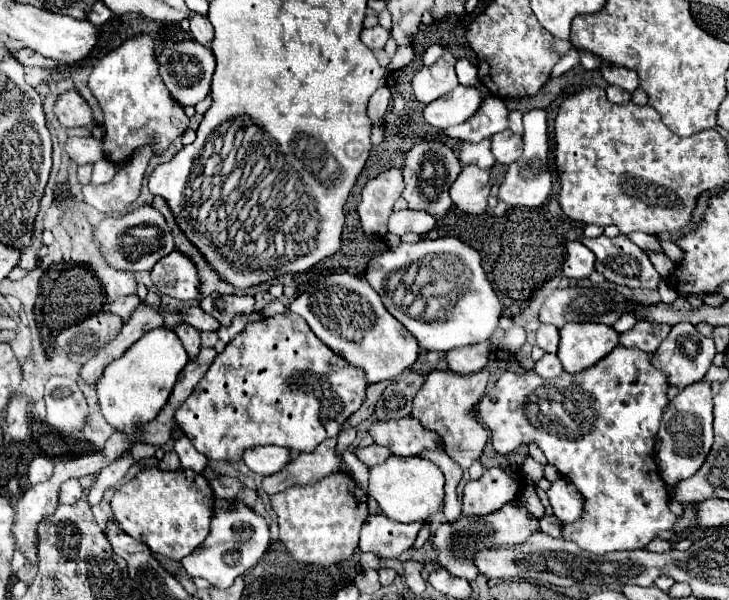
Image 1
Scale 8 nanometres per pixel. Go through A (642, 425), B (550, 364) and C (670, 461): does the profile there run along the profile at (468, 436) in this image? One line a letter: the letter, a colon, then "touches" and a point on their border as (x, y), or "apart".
A: touches (477, 419)
B: apart
C: apart

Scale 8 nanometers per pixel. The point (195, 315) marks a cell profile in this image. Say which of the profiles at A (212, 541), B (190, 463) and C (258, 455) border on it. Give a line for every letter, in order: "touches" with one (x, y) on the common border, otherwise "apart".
A: apart
B: apart
C: apart

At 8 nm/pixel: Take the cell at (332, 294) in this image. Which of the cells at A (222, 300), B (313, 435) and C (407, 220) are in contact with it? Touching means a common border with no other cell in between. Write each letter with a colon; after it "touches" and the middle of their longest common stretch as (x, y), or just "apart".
A: apart
B: touches (328, 346)
C: apart

